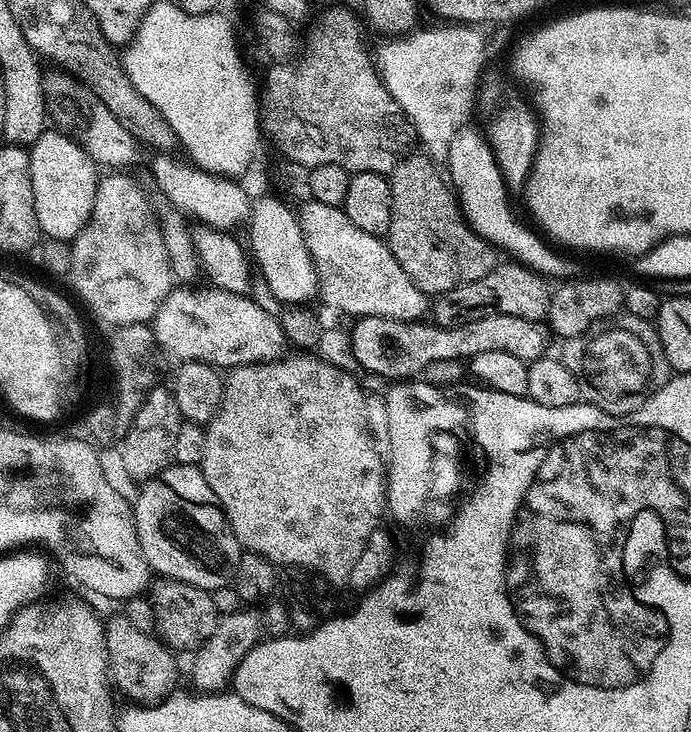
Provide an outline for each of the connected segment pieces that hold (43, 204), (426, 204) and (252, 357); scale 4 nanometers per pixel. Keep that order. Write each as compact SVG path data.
M45 130L30 146L34 210L41 233L50 240L75 240L86 226L96 201L98 165L71 135Z
M424 154L405 156L390 173L392 209L390 230L386 237L387 246L394 254L398 266L406 270L414 286L432 298L454 290L466 282L478 282L478 278L486 278L486 274L493 272L498 263L497 249L469 226L455 191L450 187L449 181L443 175L440 177L440 174L441 169L433 165Z
M211 286L196 289L173 287L172 293L160 303L150 327L164 352L177 356L180 362L197 360L220 370L231 370L241 364L274 364L285 359L290 345L279 319L266 314L255 299Z

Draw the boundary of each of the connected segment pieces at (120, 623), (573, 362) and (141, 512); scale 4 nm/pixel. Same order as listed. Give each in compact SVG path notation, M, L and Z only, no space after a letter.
M131 615L112 616L106 620L104 624L104 641L106 642L106 650L108 651L108 670L110 680L117 689L121 688L126 695L129 696L129 701L135 702L137 705L143 706L146 704L159 704L160 701L166 699L177 691L176 684L176 660L173 649L169 648L159 635L139 629L132 621Z
M627 314L605 316L602 322L589 328L582 335L567 337L563 344L564 365L566 370L570 370L570 374L574 374L581 397L611 416L628 416L634 410L638 410L670 378L666 354L662 350L662 342L652 320L634 318Z
M176 463L143 481L131 505L142 554L157 577L205 590L227 588L233 583L242 551L238 538L230 530L203 471L197 465Z

